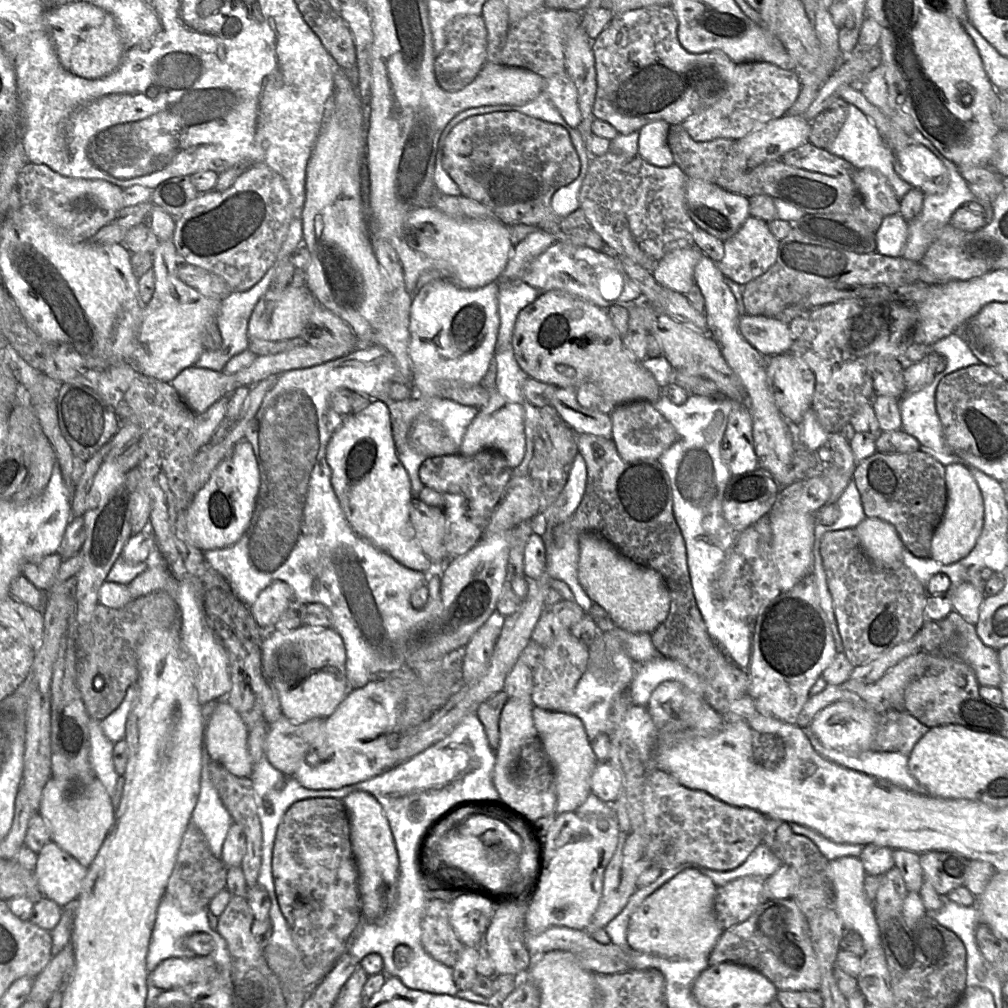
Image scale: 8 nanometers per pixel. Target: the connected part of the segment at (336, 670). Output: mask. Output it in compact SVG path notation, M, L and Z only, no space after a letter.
M332 627L268 631L261 645L261 663L265 678L278 695L282 715L294 724L327 718L349 693L344 641Z

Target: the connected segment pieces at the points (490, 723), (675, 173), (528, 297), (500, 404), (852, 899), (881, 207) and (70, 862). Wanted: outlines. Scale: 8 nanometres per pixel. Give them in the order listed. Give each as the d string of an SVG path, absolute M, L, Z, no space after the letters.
M502 689L483 701L476 709L476 715L484 727L488 742L495 751L499 746L500 739L500 714L507 699L508 696Z
M636 155L624 166L622 200L631 233L639 247L660 260L667 253L694 245L696 224L686 208L688 177L676 165L657 167Z
M524 281L499 284L499 329L495 352L512 348L512 333L518 314L539 295L537 289Z
M491 393L488 403L479 408L477 415L467 427L460 445L460 453L466 456L486 449L500 452L511 469L521 463L525 452L523 408L520 404L505 401L496 393Z
M843 856L829 862L828 875L834 892L836 911L844 928L857 931L864 942L865 951L882 945L879 927L874 912L874 900L869 900L864 892L864 879L867 875L859 857Z
M873 168L855 169L851 179L867 209L883 218L899 214L900 199L886 177Z
M51 840L38 852L34 874L42 895L64 907L79 897L87 870Z

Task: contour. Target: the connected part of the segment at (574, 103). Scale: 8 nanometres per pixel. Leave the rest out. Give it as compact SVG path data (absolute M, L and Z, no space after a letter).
M566 70L545 78L544 89L565 122L577 128L581 121L577 88Z

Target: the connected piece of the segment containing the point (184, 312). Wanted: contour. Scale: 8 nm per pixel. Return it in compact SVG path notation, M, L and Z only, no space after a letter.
M172 240L159 242L152 256L152 270L156 278L155 292L151 301L144 308L143 320L137 335L131 363L147 377L171 383L182 371L195 366L205 351L203 334L210 321L214 320L216 322L221 302L203 296L194 288L186 285L178 277L177 270L182 261Z

